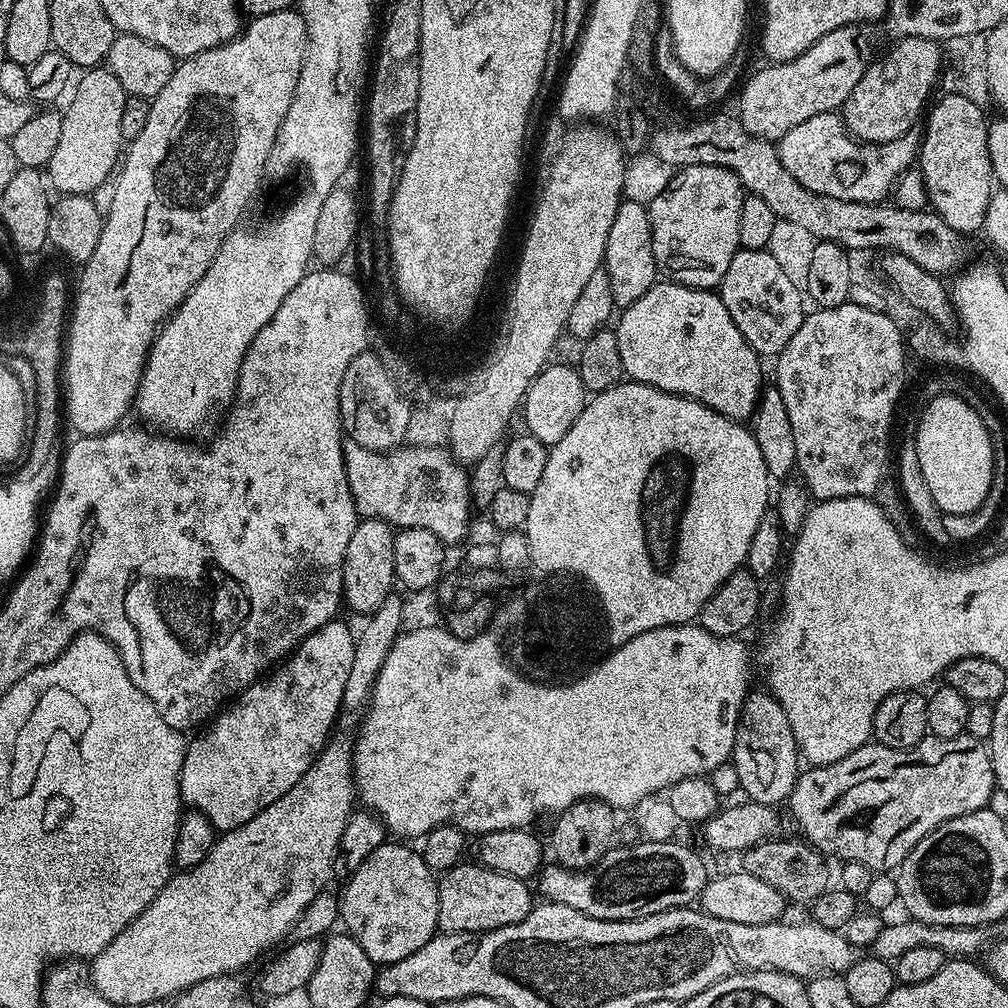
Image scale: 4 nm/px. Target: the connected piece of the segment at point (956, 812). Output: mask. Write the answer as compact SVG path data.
M965 733L963 736L955 736L950 739L938 739L931 734L925 736L915 746L910 748L890 748L885 744L879 744L875 740L863 744L858 750L848 754L846 758L839 759L838 762L815 765L814 767L801 771L796 779L796 784L786 801L790 816L795 826L800 830L799 835L816 850L827 857L834 856L839 861L862 862L863 865L870 866L873 872L890 872L899 867L906 854L910 852L921 841L926 834L934 831L938 825L960 817L962 814L976 812L987 807L991 803L992 795L996 791L996 775L993 773L992 755L989 747L981 740Z

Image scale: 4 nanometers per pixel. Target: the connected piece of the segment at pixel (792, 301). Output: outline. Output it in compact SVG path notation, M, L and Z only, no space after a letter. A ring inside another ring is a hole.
M741 247L730 262L730 270L726 270L718 285L718 295L726 310L730 310L734 326L742 330L742 338L746 338L748 345L764 358L779 356L790 338L798 334L798 326L802 326L805 318L801 293L790 276L778 266L777 259L763 248Z

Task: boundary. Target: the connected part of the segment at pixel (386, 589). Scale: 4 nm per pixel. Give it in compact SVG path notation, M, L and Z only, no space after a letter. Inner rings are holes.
M364 518L357 523L354 534L350 534L350 546L346 546L344 559L343 603L356 612L371 614L382 606L387 596L393 595L396 571L394 570L394 529L385 520Z

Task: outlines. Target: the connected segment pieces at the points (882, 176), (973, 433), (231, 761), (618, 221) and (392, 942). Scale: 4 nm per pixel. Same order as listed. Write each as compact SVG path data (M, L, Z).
M823 112L798 122L780 141L780 161L806 190L854 202L879 204L889 199L896 180L917 163L921 133L913 130L894 138L889 144L865 144L845 126L841 113Z
M936 394L928 401L914 430L916 465L922 470L922 478L926 478L926 486L930 486L937 508L945 516L968 514L982 506L997 471L998 456L993 452L991 435L975 407L962 398Z
M334 619L314 630L314 634L307 636L283 663L245 688L199 733L201 736L193 744L191 741L185 747L180 799L189 809L204 815L217 833L223 834L250 822L250 818L266 810L266 806L278 802L286 790L300 781L324 745L329 743L332 724L334 728L342 711L342 694L346 690L346 678L350 678L356 649L356 636L342 620Z
M625 199L614 214L614 226L610 226L610 234L606 238L603 271L610 278L610 294L614 294L616 308L629 308L646 290L657 283L656 259L652 249L652 231L647 207L638 202Z
M386 842L358 866L356 872L347 877L348 885L344 888L344 893L338 896L338 916L346 927L347 935L353 936L366 950L366 954L377 966L402 962L402 958L410 958L414 950L422 950L426 942L430 942L432 937L438 932L438 894L440 885L433 871L428 868L423 855L412 848L407 848L407 843L396 842L392 844Z

